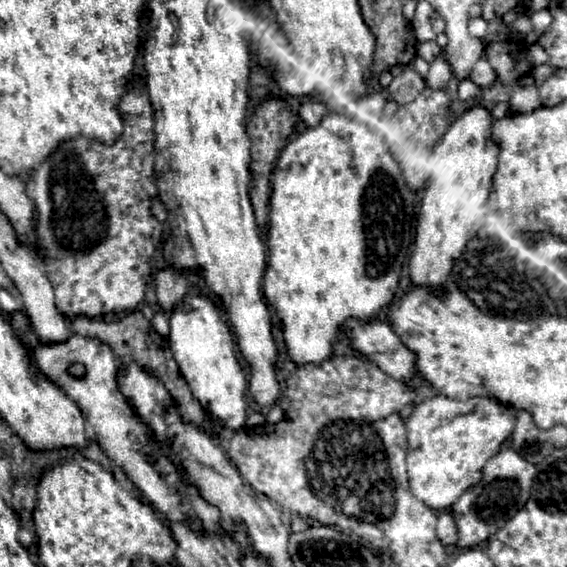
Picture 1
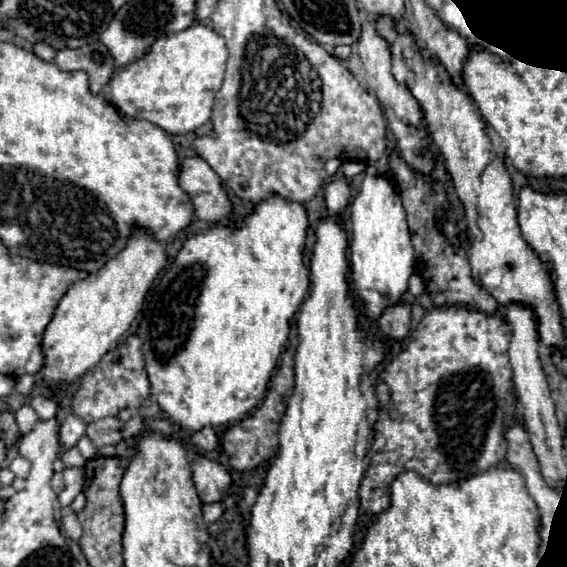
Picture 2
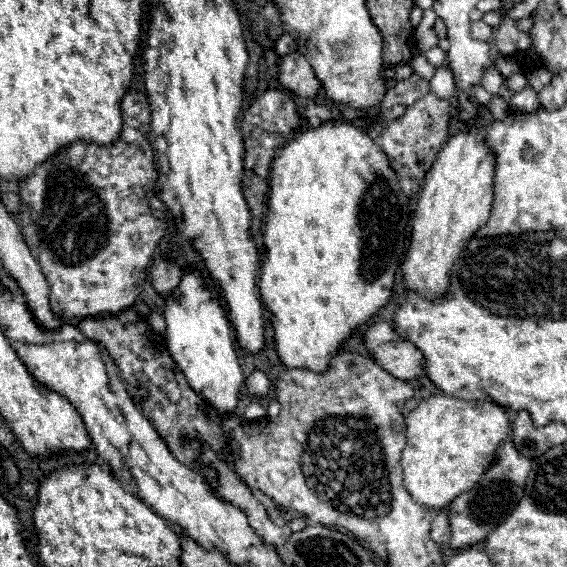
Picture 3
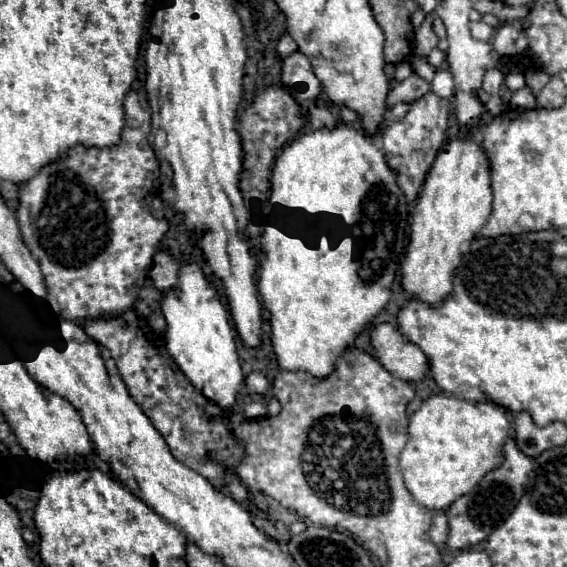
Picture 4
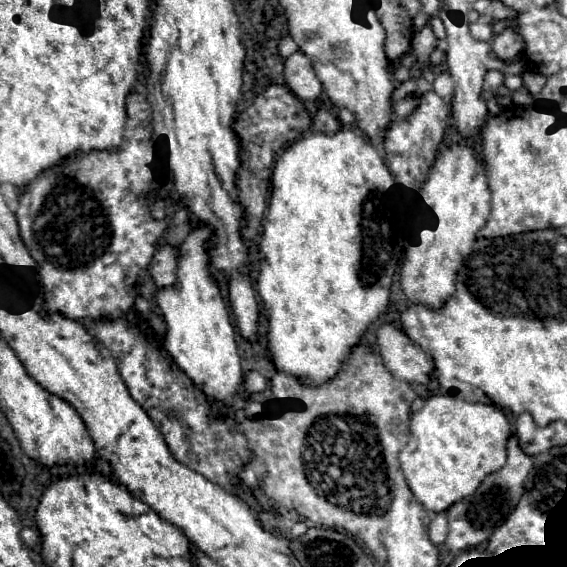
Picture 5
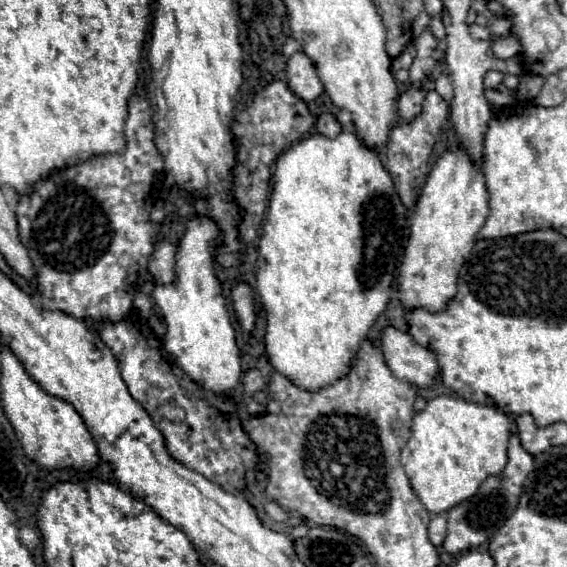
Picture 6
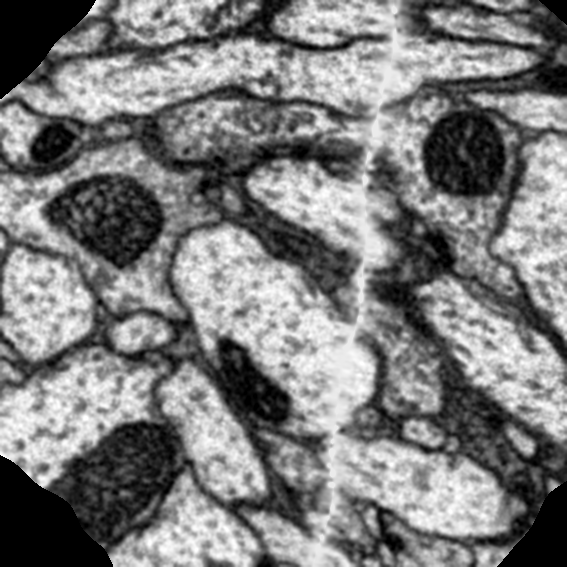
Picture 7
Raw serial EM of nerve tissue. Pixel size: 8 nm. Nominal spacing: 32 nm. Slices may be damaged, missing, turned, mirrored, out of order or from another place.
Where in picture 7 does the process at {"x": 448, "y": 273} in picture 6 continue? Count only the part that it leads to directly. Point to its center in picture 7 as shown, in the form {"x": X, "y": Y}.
{"x": 216, "y": 444}

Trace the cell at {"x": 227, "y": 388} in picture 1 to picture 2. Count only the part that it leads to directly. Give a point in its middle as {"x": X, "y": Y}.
{"x": 382, "y": 259}

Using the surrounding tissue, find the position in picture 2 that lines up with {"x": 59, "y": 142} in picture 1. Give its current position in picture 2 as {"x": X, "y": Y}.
{"x": 459, "y": 489}

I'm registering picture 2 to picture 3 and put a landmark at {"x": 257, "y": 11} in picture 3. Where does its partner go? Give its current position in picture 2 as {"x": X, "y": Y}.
{"x": 228, "y": 551}

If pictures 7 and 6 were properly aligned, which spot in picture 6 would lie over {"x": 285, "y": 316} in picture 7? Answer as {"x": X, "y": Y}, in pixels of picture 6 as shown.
{"x": 303, "y": 263}

